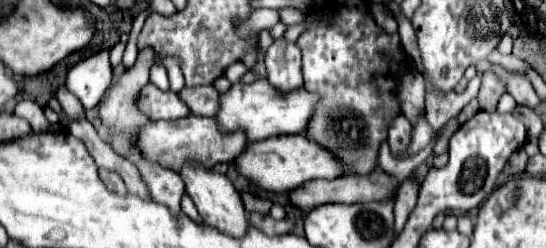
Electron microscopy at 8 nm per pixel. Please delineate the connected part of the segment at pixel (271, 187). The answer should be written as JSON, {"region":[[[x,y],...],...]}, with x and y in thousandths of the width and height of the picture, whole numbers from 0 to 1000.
{"region":[[[505,544],[495,560],[454,577],[451,601],[429,649],[443,714],[458,722],[469,754],[498,778],[535,770],[568,722],[612,722],[630,706],[630,673],[590,593],[560,569],[553,544]]]}

